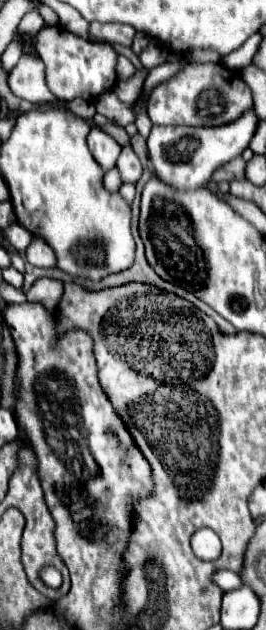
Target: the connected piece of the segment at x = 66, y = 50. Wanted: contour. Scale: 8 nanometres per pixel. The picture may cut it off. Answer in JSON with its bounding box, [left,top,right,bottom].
[35,26,117,102]

